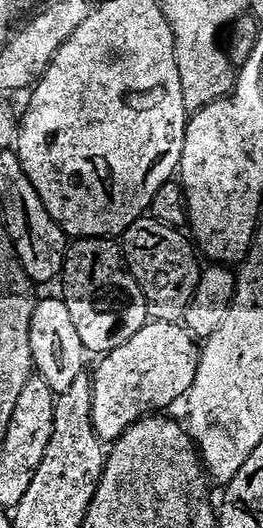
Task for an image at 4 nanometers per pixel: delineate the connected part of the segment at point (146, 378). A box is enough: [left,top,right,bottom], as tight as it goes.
[90,319,200,441]

